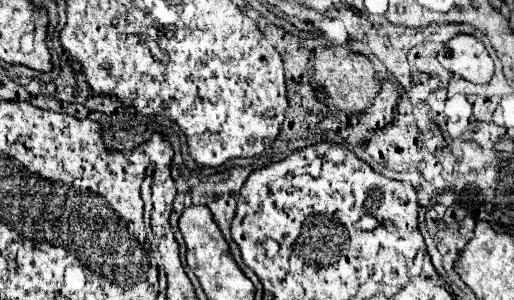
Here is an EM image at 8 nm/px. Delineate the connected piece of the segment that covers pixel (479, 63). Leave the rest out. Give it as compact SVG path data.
M457 34L439 52L439 62L453 74L473 82L485 84L493 76L493 60L481 40L469 34Z

